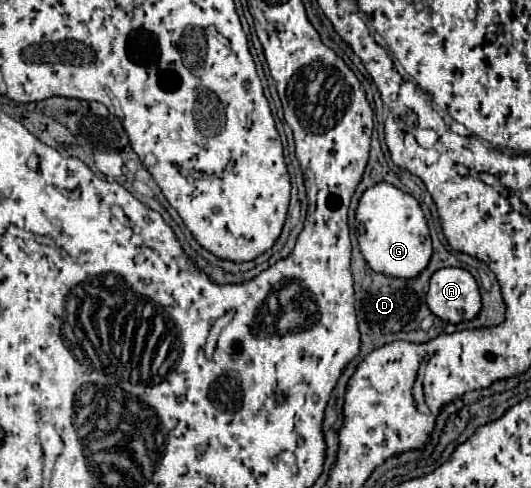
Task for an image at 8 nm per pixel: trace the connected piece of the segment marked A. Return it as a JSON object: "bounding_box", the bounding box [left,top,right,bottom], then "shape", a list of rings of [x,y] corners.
{"bounding_box":[427,268,481,322],"shape":[[[441,268],[429,280],[427,306],[445,322],[469,322],[481,310],[479,286],[463,268]]]}

